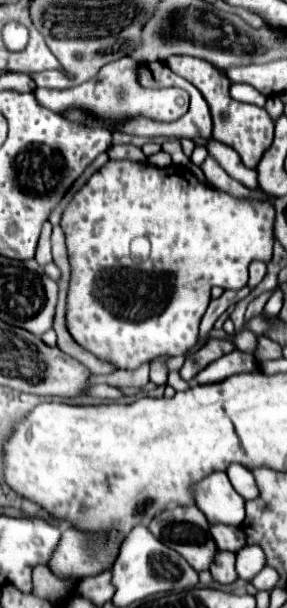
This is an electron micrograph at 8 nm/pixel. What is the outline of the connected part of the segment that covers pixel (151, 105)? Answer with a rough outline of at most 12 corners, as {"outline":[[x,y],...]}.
{"outline":[[126,56],[68,90],[36,88],[44,108],[86,108],[112,126],[188,112],[182,88],[142,88]]}

